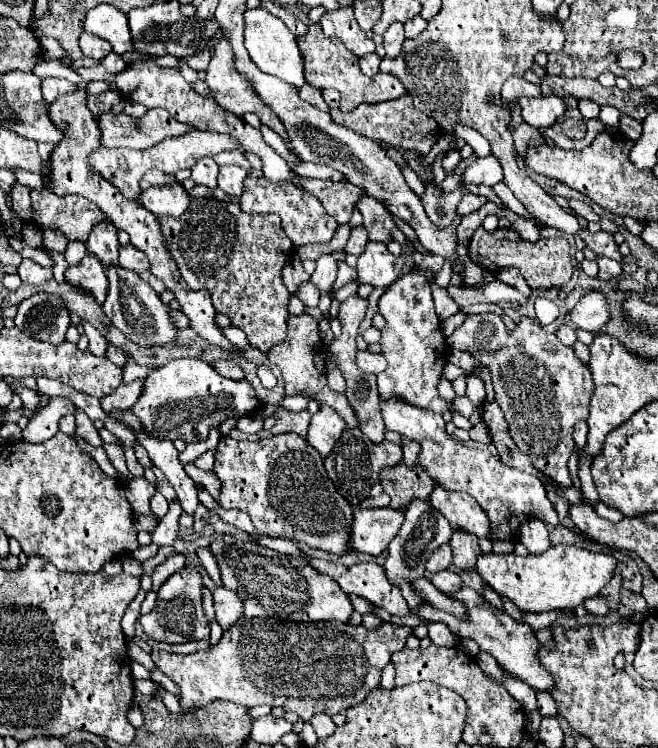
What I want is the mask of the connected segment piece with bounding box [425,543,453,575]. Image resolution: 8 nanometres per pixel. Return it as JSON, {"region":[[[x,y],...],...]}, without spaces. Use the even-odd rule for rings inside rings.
{"region":[[[445,543],[445,545],[441,545],[441,549],[437,549],[437,551],[433,551],[431,553],[431,557],[427,559],[427,563],[425,563],[425,571],[431,575],[431,573],[437,573],[437,571],[443,571],[443,569],[447,569],[449,567],[449,563],[451,563],[451,547]]]}

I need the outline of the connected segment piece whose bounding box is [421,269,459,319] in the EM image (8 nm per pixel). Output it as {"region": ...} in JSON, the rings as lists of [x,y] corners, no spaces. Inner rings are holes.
{"region":[[[425,269],[421,273],[425,275],[425,279],[429,279],[429,285],[431,285],[431,291],[433,291],[433,299],[435,299],[435,311],[437,311],[439,319],[447,319],[447,317],[455,315],[459,311],[459,305],[451,299],[447,289],[437,285],[437,281],[435,281],[437,275],[433,271],[429,271],[429,269]]]}

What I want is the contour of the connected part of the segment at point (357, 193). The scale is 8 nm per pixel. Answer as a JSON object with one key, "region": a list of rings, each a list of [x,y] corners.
{"region":[[[301,179],[293,181],[297,187],[313,193],[325,207],[325,211],[337,219],[337,223],[349,223],[355,203],[365,195],[365,189],[349,185],[349,181],[321,181],[321,179]]]}

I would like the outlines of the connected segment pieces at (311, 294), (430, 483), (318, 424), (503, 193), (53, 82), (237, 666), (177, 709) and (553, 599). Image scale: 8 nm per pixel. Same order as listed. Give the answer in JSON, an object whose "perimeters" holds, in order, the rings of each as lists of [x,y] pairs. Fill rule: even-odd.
{"perimeters":[[[[301,283],[295,295],[297,295],[307,307],[317,307],[317,303],[319,303],[319,291],[317,291],[317,287],[311,285],[311,283]]],[[[403,461],[393,467],[385,467],[381,471],[379,483],[391,497],[393,509],[407,507],[413,497],[427,499],[435,487],[435,481],[429,477],[429,473],[425,473],[425,469],[417,469],[417,465],[407,467]]],[[[321,405],[321,409],[311,417],[307,441],[323,455],[327,457],[335,445],[335,441],[341,437],[345,429],[345,421],[339,413],[335,413],[329,405]]],[[[503,182],[495,184],[492,188],[509,209],[527,219],[535,219]]],[[[53,77],[43,79],[43,99],[47,103],[53,103],[57,99],[57,95],[71,93],[71,91],[75,91],[75,85],[65,79],[53,79]]],[[[241,617],[233,629],[223,631],[217,645],[207,651],[197,651],[193,655],[171,655],[163,651],[153,651],[151,657],[155,665],[173,679],[181,689],[181,705],[203,707],[215,699],[225,699],[245,707],[269,705],[283,707],[285,711],[297,713],[303,721],[311,721],[317,713],[337,715],[347,711],[351,705],[361,703],[373,689],[381,683],[381,671],[391,661],[393,653],[405,649],[405,641],[411,635],[409,627],[383,623],[381,627],[367,631],[365,627],[353,627],[351,623],[339,621],[281,621],[281,619],[247,619]]],[[[161,689],[157,695],[163,699],[165,707],[167,707],[171,713],[177,713],[177,715],[185,715],[185,711],[183,711],[183,709],[181,709],[181,705],[177,703],[177,697],[175,697],[175,695],[171,695],[171,693],[169,693],[169,691],[165,691],[165,689]]],[[[555,545],[541,555],[527,557],[519,557],[515,553],[483,553],[477,557],[475,567],[489,587],[499,595],[507,595],[521,611],[541,613],[553,609],[575,609],[585,599],[597,597],[615,575],[617,559],[607,553],[593,553],[575,545]]]]}

